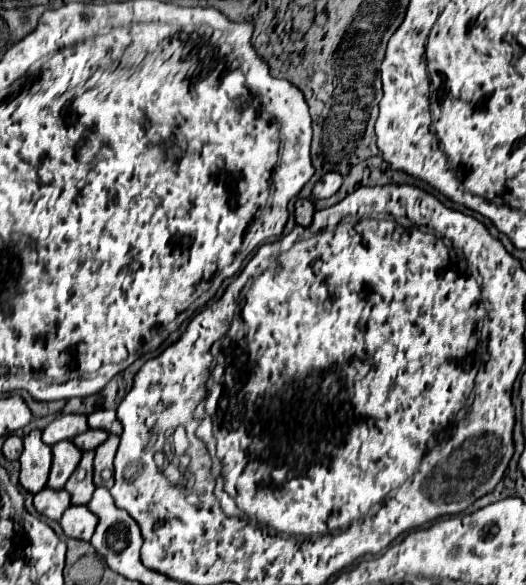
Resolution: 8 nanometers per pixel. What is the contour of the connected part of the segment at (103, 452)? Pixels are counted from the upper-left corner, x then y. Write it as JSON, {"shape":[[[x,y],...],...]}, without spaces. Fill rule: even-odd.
{"shape":[[[109,436],[107,442],[103,442],[101,446],[97,446],[95,450],[95,484],[103,486],[103,478],[101,478],[101,470],[113,470],[113,456],[117,452],[119,446],[119,436]]]}

